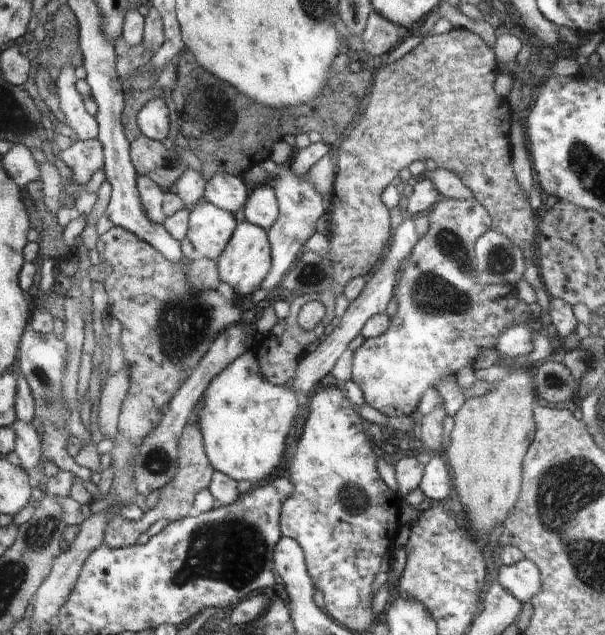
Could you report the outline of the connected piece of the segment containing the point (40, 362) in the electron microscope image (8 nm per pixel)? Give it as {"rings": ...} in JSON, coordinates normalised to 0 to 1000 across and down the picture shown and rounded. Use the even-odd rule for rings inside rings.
{"rings":[[[50,513],[43,520],[43,532],[36,535],[36,557],[33,564],[35,586],[48,598],[60,633],[60,652],[53,665],[60,669],[69,688],[73,721],[86,724],[106,740],[116,740],[129,757],[150,757],[150,740],[132,734],[127,724],[112,712],[112,699],[122,691],[116,680],[116,658],[119,646],[109,636],[109,580],[116,576],[116,545],[107,529],[96,534],[91,524],[69,526]]]}

